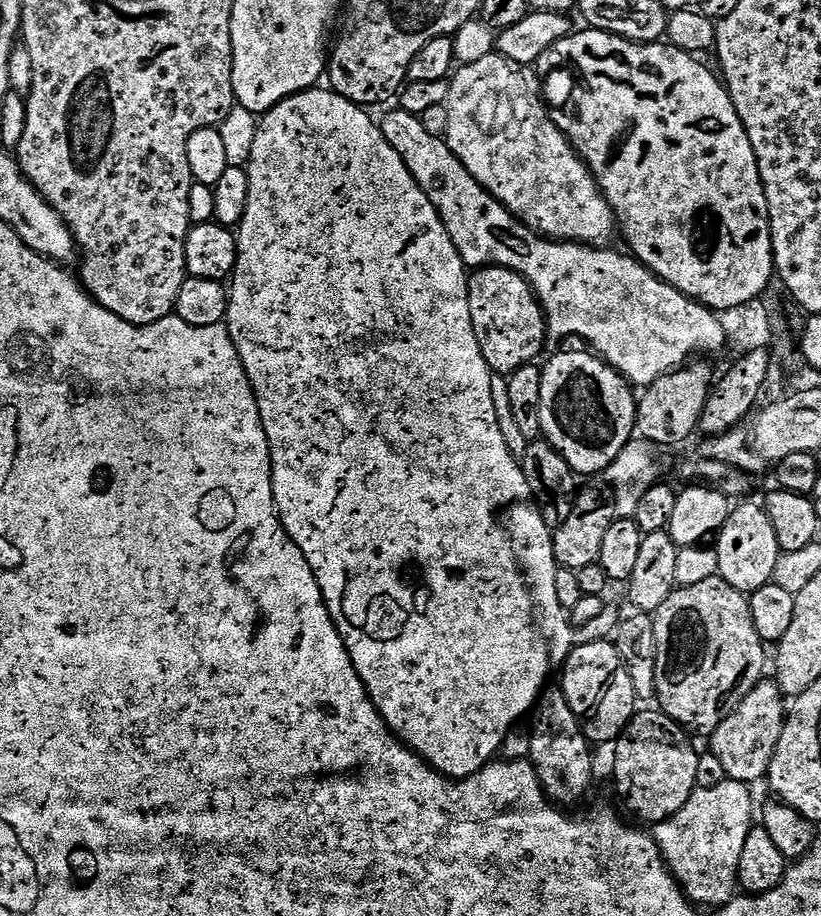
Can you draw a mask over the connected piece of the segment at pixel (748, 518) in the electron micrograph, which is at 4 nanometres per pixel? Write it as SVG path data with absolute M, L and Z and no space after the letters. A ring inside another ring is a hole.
M746 502L737 503L731 509L728 520L715 537L714 549L718 554L719 575L740 592L751 594L772 580L781 551L778 538L774 538L774 526L770 526L763 507L759 503L742 503Z

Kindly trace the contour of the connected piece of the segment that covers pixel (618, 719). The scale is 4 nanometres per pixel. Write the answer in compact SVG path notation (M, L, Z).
M588 640L577 643L562 665L562 691L570 710L574 710L580 728L593 745L608 744L620 739L638 711L638 697L630 670L626 670L622 654L609 640Z

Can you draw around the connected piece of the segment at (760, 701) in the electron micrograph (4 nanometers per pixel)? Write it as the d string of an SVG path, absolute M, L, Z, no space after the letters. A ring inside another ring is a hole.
M764 678L746 694L746 698L710 734L710 750L722 762L728 779L740 780L752 786L755 780L763 781L768 775L768 767L774 758L778 738L782 738L786 719L786 697L780 691L775 679ZM769 679L769 680L768 680Z

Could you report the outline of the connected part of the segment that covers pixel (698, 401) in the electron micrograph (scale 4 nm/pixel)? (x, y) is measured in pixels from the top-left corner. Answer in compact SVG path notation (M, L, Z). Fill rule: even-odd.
M704 364L681 366L643 389L636 410L636 432L653 446L680 444L698 432L700 419L714 388L712 372Z

